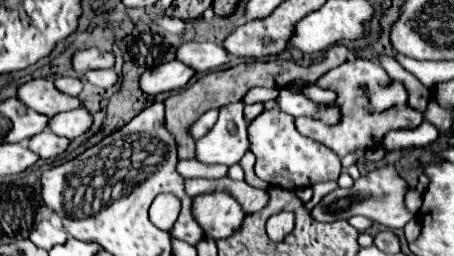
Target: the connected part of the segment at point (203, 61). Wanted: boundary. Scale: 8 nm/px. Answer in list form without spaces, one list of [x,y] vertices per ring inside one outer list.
[[[190,41],[190,43],[180,45],[176,57],[180,61],[186,61],[186,65],[194,67],[200,73],[216,69],[220,65],[226,65],[230,61],[228,51],[222,45],[216,45],[216,43],[198,43],[198,41]]]

